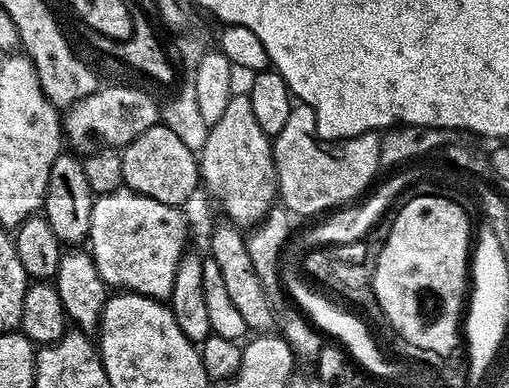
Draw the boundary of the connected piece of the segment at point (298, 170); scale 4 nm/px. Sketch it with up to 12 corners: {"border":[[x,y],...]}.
{"border":[[294,104],[271,142],[280,204],[356,202],[382,168],[377,133],[322,141]]}

